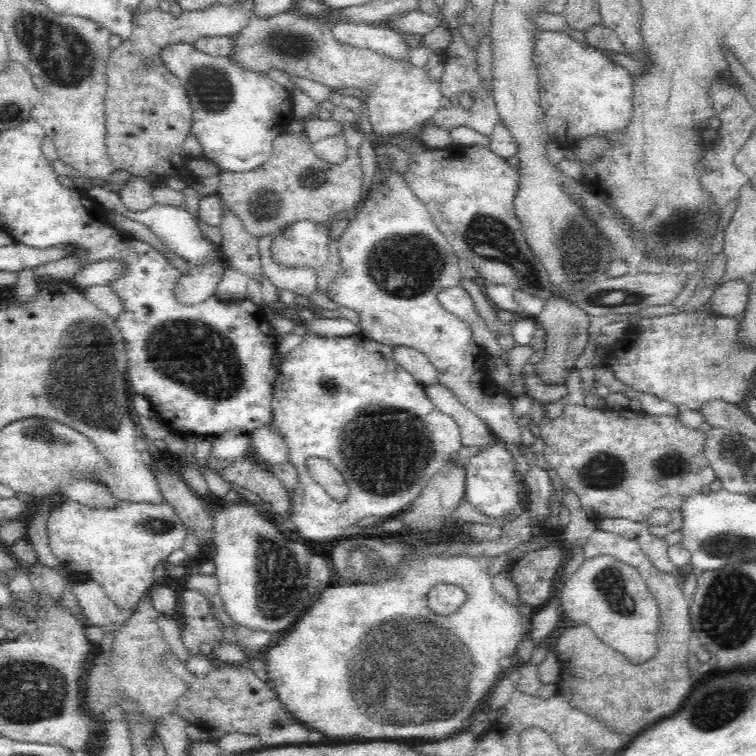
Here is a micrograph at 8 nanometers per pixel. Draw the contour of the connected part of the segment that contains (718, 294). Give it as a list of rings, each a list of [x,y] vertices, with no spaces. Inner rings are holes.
[[[750,278],[742,280],[728,280],[722,282],[720,288],[714,290],[714,296],[710,300],[710,310],[716,316],[728,316],[728,318],[742,318],[746,304],[750,300]]]

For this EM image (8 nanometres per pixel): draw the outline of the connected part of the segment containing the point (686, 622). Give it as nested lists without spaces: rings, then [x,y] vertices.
[[[596,530],[588,544],[584,544],[584,558],[592,560],[596,556],[614,556],[632,568],[638,568],[642,578],[648,584],[654,600],[658,602],[660,620],[658,620],[658,652],[652,660],[644,664],[630,664],[622,652],[612,650],[604,642],[596,638],[596,634],[584,624],[574,626],[562,632],[556,640],[556,654],[560,662],[560,676],[556,680],[556,694],[564,696],[564,700],[588,716],[604,722],[616,734],[638,734],[650,724],[662,722],[668,716],[674,716],[684,700],[690,698],[690,692],[696,686],[696,678],[690,678],[688,656],[694,648],[692,624],[690,624],[690,602],[684,592],[676,584],[676,578],[668,572],[660,572],[640,550],[638,542],[618,536],[614,532]]]

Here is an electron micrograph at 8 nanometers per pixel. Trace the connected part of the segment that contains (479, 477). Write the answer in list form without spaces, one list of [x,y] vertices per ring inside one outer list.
[[[502,442],[486,446],[478,456],[474,456],[466,464],[466,472],[466,500],[490,520],[512,520],[510,514],[520,504],[522,478],[518,476],[514,458],[508,448]]]

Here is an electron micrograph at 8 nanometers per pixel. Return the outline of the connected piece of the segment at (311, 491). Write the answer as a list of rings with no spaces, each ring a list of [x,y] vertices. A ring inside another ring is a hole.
[[[362,332],[344,338],[304,334],[302,342],[278,366],[272,420],[268,424],[284,438],[288,464],[294,466],[298,474],[298,486],[292,492],[292,512],[282,526],[282,532],[302,542],[336,542],[346,528],[356,526],[362,518],[376,516],[376,520],[382,520],[400,514],[414,504],[426,484],[462,448],[458,422],[432,404],[426,386],[396,362],[392,346],[374,342]],[[308,458],[326,458],[338,468],[350,490],[346,500],[334,500],[318,482],[314,482],[306,468]]]

